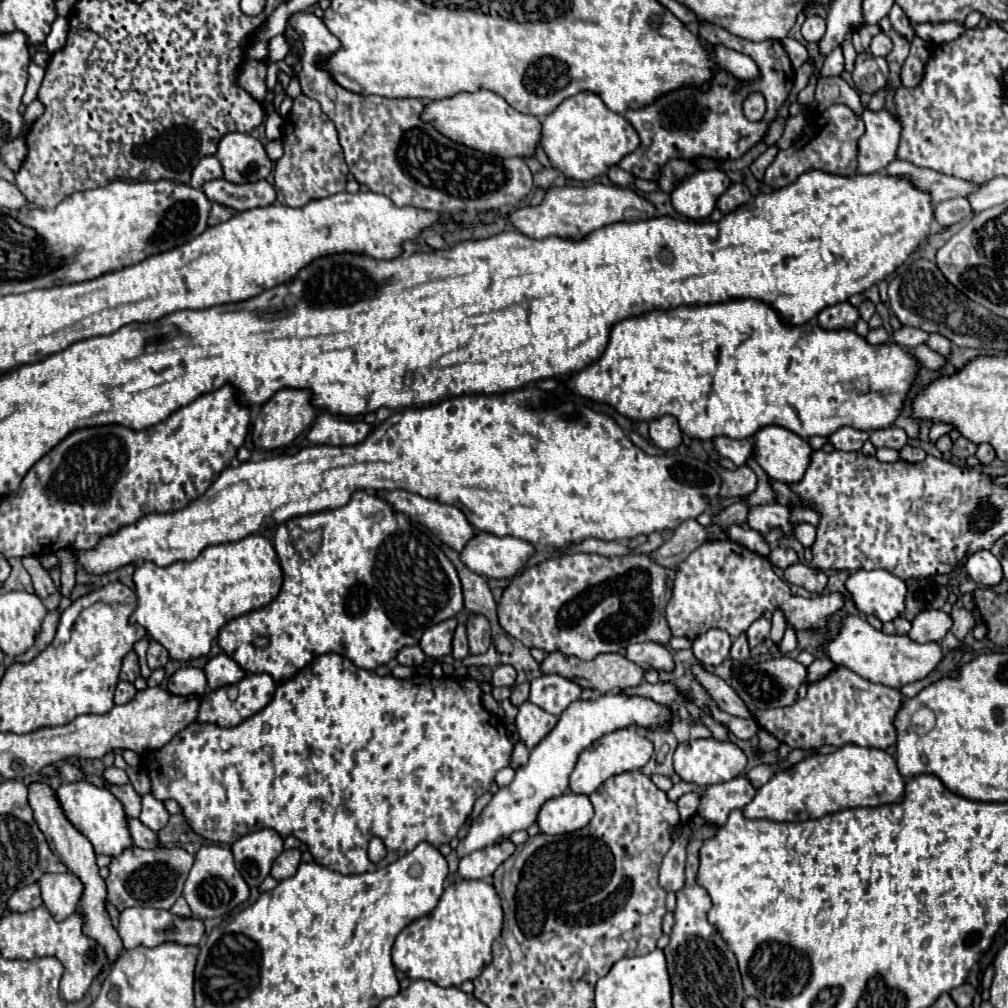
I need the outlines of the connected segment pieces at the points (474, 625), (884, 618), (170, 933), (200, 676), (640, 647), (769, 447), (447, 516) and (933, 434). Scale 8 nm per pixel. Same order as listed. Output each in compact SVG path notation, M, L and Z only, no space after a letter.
M470 615L464 625L466 625L468 643L470 643L470 653L474 653L474 655L486 653L492 643L488 619L484 615Z
M884 569L854 571L844 585L858 611L876 615L882 623L896 619L904 611L906 585Z
M130 907L120 913L118 935L124 943L124 949L134 949L138 945L156 947L166 941L176 941L180 945L200 945L200 941L204 937L204 925L200 919L182 919L182 917L176 917L170 911L162 911L162 909Z
M180 667L170 679L166 691L178 697L204 695L208 683L204 681L204 671L196 667Z
M634 643L628 647L626 657L634 663L638 663L644 671L656 669L656 671L672 671L674 669L674 659L670 651L660 645L660 643Z
M768 425L754 433L754 459L774 479L788 483L800 481L804 469L808 469L808 453L812 453L806 439L796 433Z
M378 491L376 497L388 501L396 513L404 513L428 527L440 541L444 541L454 551L464 549L468 537L474 537L474 529L460 509L454 505L444 505L434 499L424 499L410 491Z
M940 421L940 423L936 423L936 425L930 429L930 441L934 443L938 437L942 437L942 435L946 435L946 433L952 433L952 431L956 431L956 427L954 427L952 423Z

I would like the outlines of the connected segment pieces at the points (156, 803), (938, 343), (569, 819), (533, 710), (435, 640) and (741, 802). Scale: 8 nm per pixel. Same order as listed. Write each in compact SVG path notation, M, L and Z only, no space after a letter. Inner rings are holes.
M144 795L142 797L142 813L138 819L152 831L160 831L168 823L168 811L160 799L156 799L154 795Z
M930 333L926 345L928 345L932 351L942 353L942 355L950 355L950 351L952 351L952 343L950 343L944 335L938 335L938 333Z
M564 793L560 797L546 799L538 813L538 827L546 835L562 835L582 829L592 819L592 803L586 795Z
M530 701L522 703L518 707L518 715L516 715L516 729L520 739L524 741L524 745L528 749L532 749L534 745L538 745L556 725L558 717L552 713L546 713L544 709L532 705Z
M446 619L446 621L426 629L422 639L420 639L422 651L428 657L434 657L434 659L450 655L450 651L452 651L452 635L454 635L456 625L458 625L456 619Z
M736 777L726 783L710 785L704 789L704 795L700 797L696 815L720 827L724 825L732 809L742 809L744 805L752 801L754 795L756 791L752 789L752 785L748 785L748 781L744 781L744 777Z

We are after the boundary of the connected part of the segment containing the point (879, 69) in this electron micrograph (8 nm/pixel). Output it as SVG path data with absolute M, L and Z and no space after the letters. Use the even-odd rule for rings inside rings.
M860 53L854 61L852 71L854 85L860 93L872 95L880 91L888 81L888 63L884 57L876 57L872 53Z

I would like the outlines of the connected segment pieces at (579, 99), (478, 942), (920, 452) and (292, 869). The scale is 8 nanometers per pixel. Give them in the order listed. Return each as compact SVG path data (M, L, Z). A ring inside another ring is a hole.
M578 93L564 99L542 121L542 149L546 151L552 167L574 181L592 181L608 173L620 157L632 153L640 145L640 137L622 115L610 111L594 93Z
M458 881L454 885L448 885L440 897L438 907L426 915L408 925L396 939L392 959L396 969L406 973L408 979L428 979L440 987L460 987L464 981L474 981L484 967L492 961L492 943L502 933L502 905L500 897L492 889L490 883L484 881Z
M904 445L904 447L902 447L898 453L900 453L900 459L904 459L904 461L910 461L910 463L922 461L922 459L926 457L924 449L920 449L920 447L914 447L914 445Z
M286 849L286 851L282 851L280 857L274 861L270 875L272 875L276 881L288 879L288 877L292 877L292 873L296 873L298 865L300 865L300 851L298 851L298 849Z

